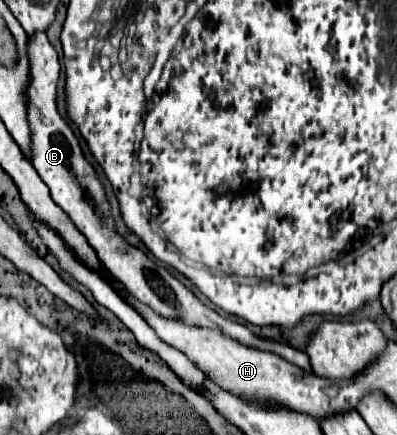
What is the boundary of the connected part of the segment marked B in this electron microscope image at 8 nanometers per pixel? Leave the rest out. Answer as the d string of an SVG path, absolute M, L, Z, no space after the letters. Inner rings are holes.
M37 33L35 37L29 37L27 55L29 55L31 81L25 87L25 97L27 97L27 123L31 125L31 163L33 163L35 171L39 173L39 177L43 179L43 183L49 187L51 199L71 217L75 227L87 237L89 245L97 251L99 259L113 273L113 277L119 279L125 285L125 289L129 289L135 295L135 299L143 301L151 309L155 309L155 313L159 313L161 317L179 319L185 325L221 331L223 335L239 341L241 345L275 353L275 355L283 357L285 361L301 367L303 371L313 373L311 363L307 361L307 353L301 353L285 343L259 339L245 325L241 325L233 319L223 319L211 307L203 305L165 267L159 267L153 261L149 261L149 257L143 251L129 245L127 239L115 231L103 185L99 185L95 169L83 159L79 141L73 135L71 127L57 113L55 89L57 89L57 81L59 81L59 59L45 33Z

